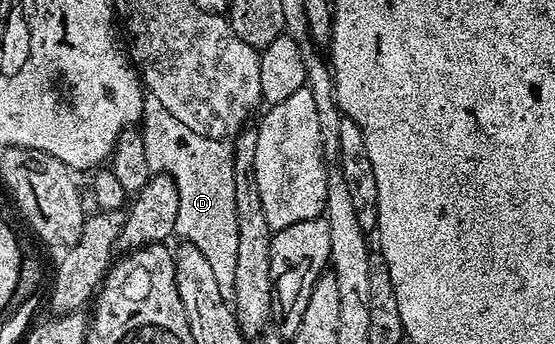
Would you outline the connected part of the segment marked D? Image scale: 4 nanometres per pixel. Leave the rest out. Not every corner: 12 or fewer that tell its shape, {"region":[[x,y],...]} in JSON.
{"region":[[147,91],[151,171],[178,186],[176,232],[231,297],[234,162]]}

